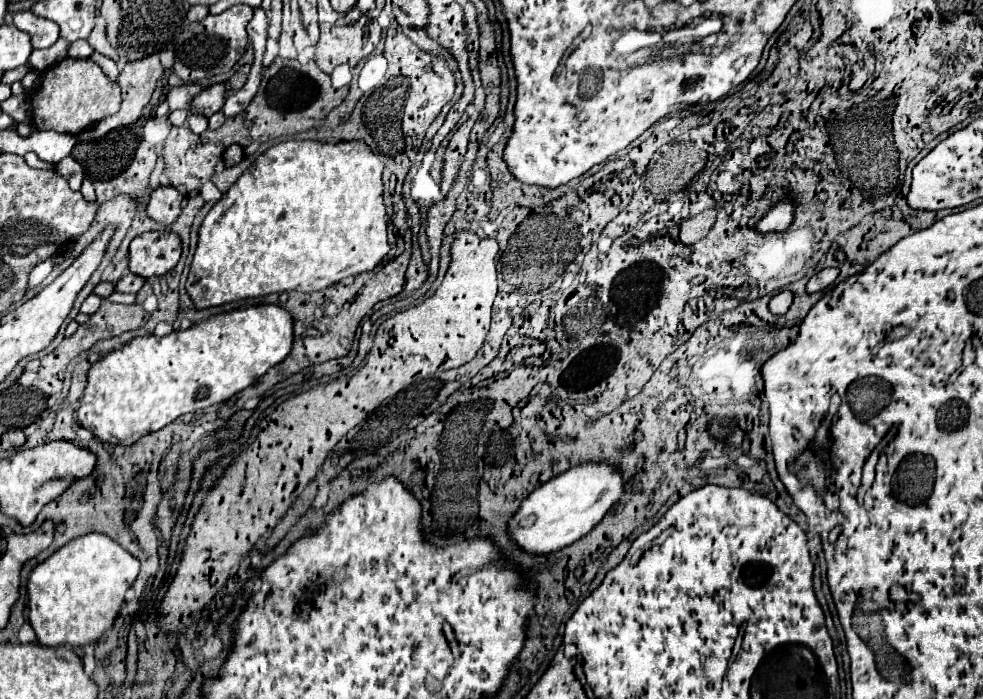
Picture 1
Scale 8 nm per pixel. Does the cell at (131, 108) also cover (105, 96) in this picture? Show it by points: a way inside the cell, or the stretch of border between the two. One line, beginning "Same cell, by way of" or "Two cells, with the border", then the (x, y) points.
Two cells, with the border (76, 136), (91, 127), (91, 125), (94, 125), (97, 121), (115, 114), (120, 109), (122, 103), (121, 90), (116, 82)

